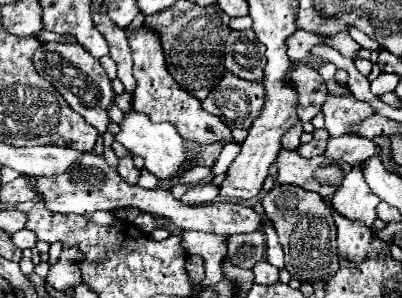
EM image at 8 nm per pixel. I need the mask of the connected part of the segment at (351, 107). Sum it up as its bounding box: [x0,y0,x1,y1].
[322,94,374,136]

